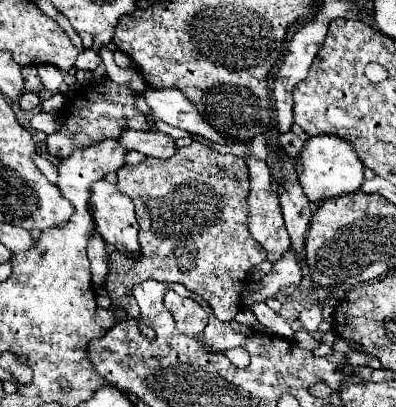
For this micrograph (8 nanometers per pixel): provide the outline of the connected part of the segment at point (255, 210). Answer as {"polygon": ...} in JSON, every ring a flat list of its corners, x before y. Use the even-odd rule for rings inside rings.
{"polygon":[[245,157,245,163,249,167,249,179,251,179,251,191,247,195,247,217,249,217,249,233,255,241,259,241,265,251,267,251,267,259,271,263,279,261,279,257,283,255,283,249,289,247,289,237,287,237,287,229,283,223,283,215,279,213,279,197,273,191,273,183,271,183,271,169,267,165,267,161,259,161,257,157]]}

